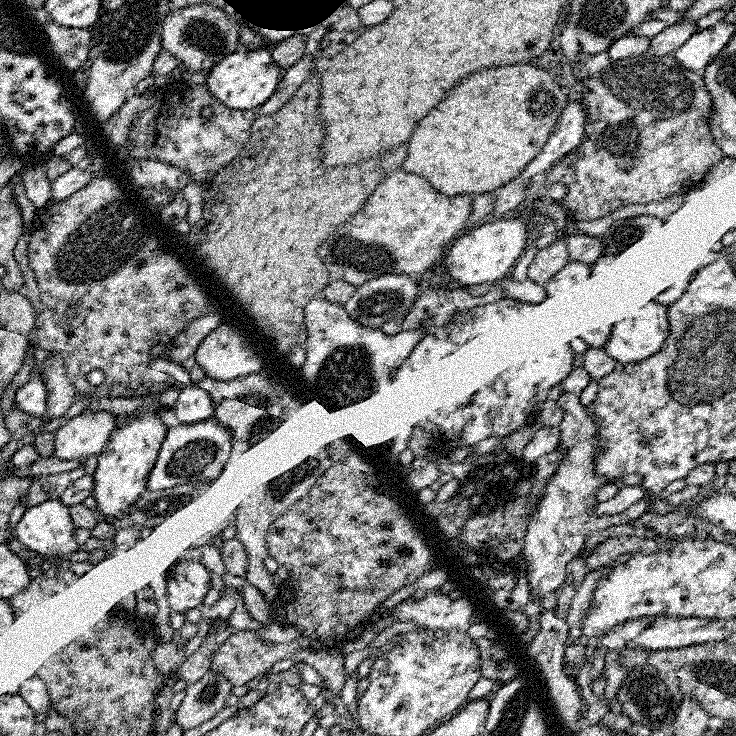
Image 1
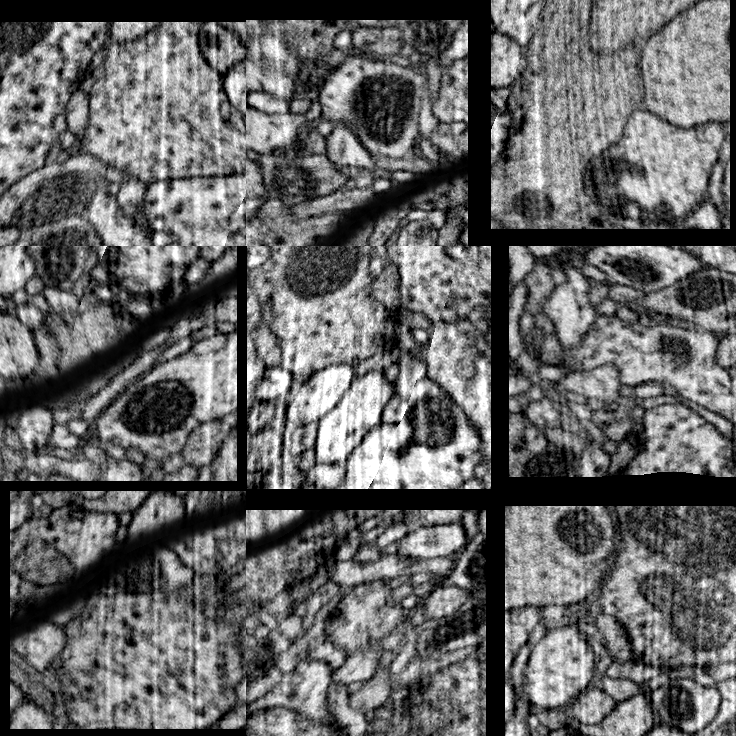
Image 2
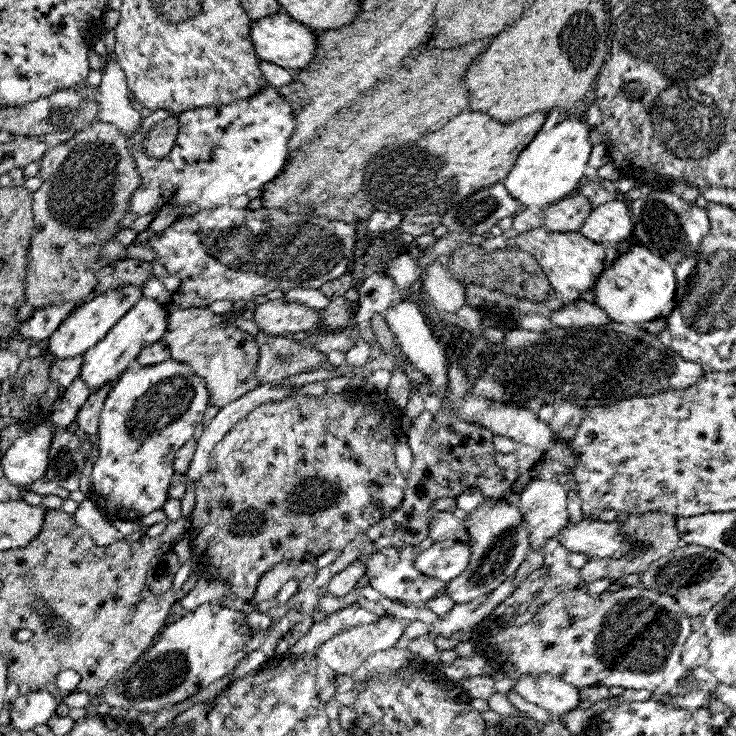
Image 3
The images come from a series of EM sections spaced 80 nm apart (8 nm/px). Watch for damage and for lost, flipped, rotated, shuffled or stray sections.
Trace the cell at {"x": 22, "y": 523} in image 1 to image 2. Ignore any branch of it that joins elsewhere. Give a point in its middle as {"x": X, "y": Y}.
{"x": 11, "y": 266}

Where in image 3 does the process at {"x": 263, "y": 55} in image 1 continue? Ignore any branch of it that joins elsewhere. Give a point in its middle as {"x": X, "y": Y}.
{"x": 285, "y": 43}

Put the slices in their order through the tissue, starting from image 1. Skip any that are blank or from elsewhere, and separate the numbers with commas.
1, 2, 3

